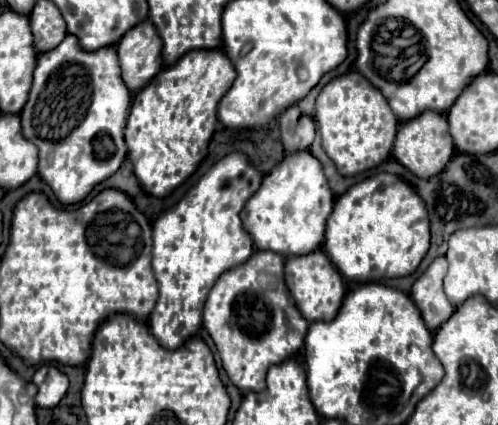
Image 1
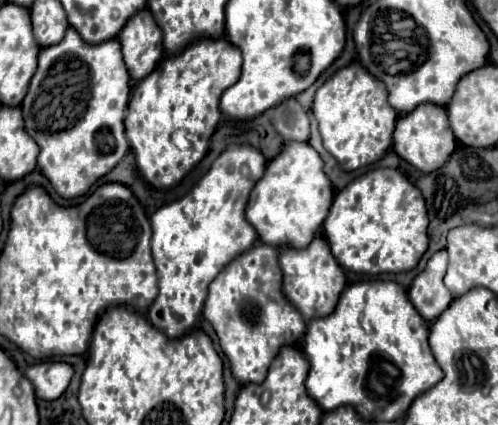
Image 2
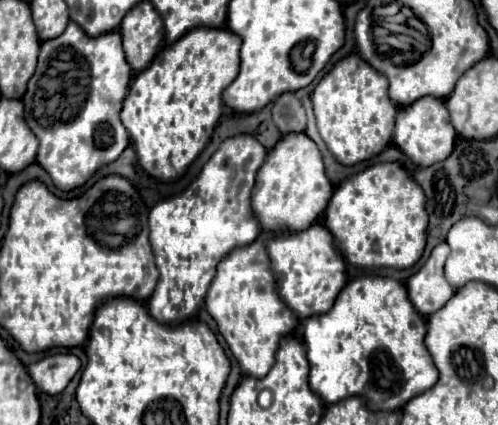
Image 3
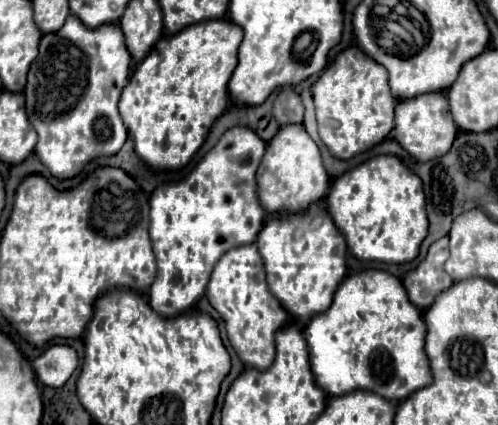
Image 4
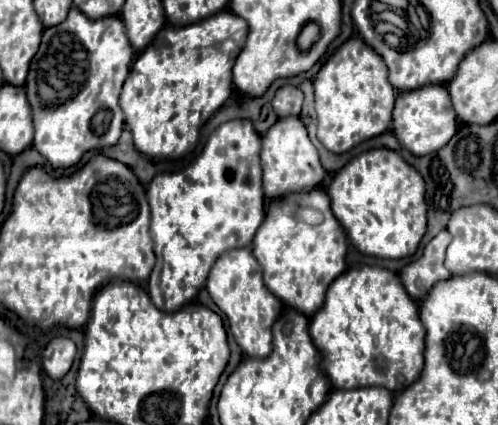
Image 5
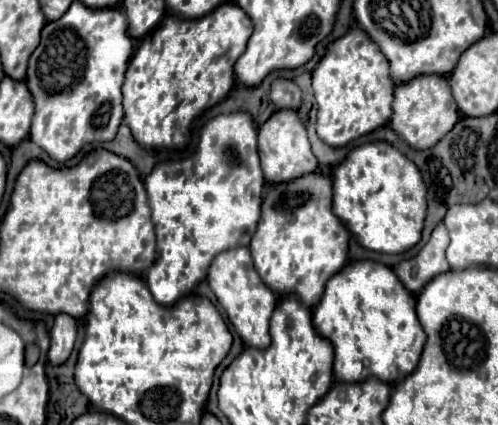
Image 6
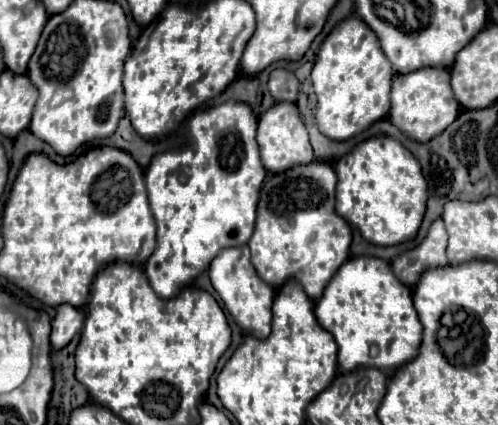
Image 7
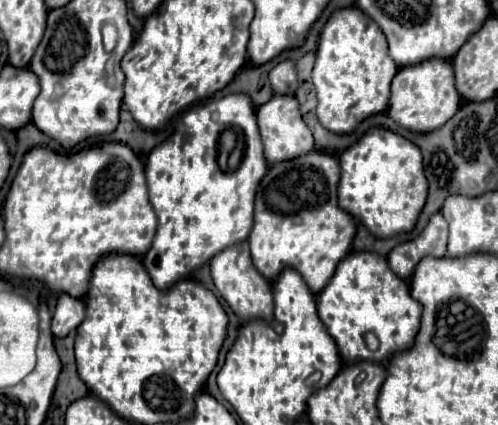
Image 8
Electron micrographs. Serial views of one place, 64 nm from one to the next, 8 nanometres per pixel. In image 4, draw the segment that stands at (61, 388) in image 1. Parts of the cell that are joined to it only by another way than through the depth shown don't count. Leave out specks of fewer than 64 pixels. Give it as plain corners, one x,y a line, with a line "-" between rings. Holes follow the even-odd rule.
54,344
46,352
42,352
32,362
32,366
34,366
34,372
42,384
60,388
70,378
70,374
76,370
78,356
72,346

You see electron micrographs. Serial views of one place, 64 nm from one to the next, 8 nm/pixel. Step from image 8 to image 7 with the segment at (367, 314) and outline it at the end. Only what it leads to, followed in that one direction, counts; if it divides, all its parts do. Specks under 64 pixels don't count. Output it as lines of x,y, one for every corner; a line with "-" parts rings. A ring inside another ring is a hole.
374,256
348,258
328,282
314,314
338,344
338,366
342,372
360,366
396,370
416,356
422,340
422,324
412,304
412,290
392,274
388,262
-
370,344
378,344
378,356
370,354

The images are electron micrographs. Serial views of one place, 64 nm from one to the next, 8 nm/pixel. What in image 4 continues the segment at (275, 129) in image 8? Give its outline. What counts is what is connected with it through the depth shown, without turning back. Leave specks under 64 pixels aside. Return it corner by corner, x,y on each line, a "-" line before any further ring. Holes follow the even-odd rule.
286,124
266,144
266,154
258,168
258,186
260,186
258,194
260,204
272,216
286,212
300,212
308,204
326,196
328,174
322,166
318,146
308,136
302,124

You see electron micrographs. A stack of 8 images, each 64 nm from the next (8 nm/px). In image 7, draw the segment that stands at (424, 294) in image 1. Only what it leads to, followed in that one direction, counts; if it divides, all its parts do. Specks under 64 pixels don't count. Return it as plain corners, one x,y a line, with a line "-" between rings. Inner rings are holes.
436,218
426,238
416,248
406,250
392,260
392,272
406,286
414,286
418,282
418,276
426,268
448,264
446,246
448,246
448,234
444,228
444,220

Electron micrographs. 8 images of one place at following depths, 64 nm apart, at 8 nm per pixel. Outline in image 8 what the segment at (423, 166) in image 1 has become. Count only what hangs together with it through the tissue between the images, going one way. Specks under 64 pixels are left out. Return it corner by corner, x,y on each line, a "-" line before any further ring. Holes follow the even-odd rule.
424,60
416,68
400,68
392,80
388,116
412,132
432,132
444,126
460,108
462,98
456,92
454,68
450,60

